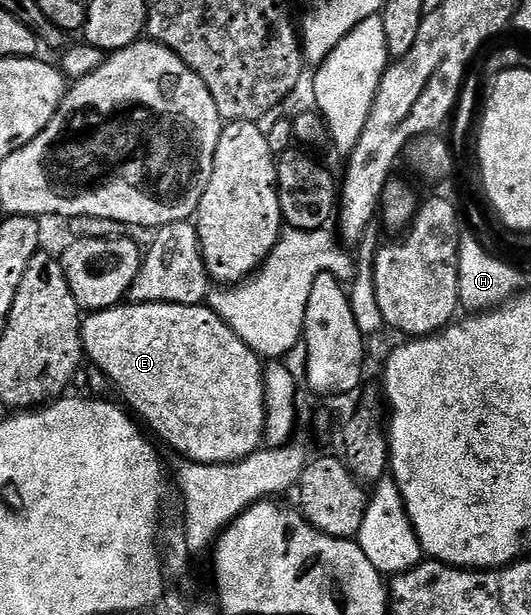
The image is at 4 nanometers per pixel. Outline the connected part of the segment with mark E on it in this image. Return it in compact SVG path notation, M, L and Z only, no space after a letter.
M128 302L119 306L111 306L105 310L89 313L83 319L81 338L84 341L87 361L104 370L111 385L124 393L125 399L123 398L123 401L135 411L139 421L145 427L150 426L160 436L159 441L161 443L164 441L166 445L173 446L179 457L191 462L212 465L214 463L240 461L261 449L262 443L265 441L264 421L267 420L267 412L264 407L264 366L262 359L213 312L211 306L186 302Z

